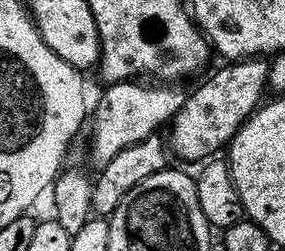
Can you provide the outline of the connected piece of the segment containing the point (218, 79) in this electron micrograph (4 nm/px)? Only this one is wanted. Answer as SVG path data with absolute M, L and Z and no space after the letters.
M261 57L222 65L226 66L220 67L207 82L200 83L191 94L187 93L182 99L182 107L174 113L170 121L170 134L166 136L166 146L173 157L201 163L217 155L214 153L221 146L222 149L229 147L234 133L263 101L262 92L268 86L268 66Z

